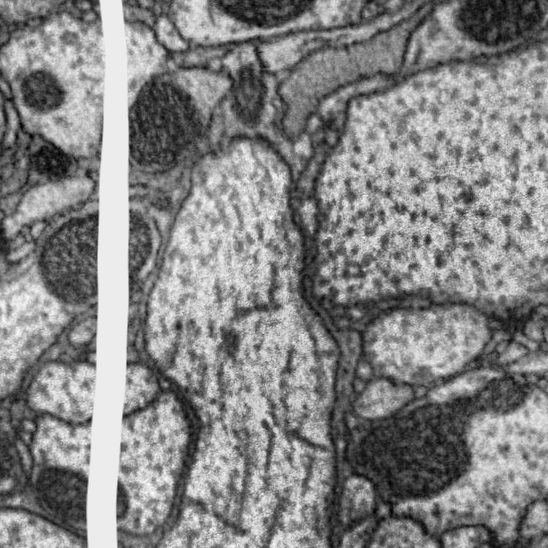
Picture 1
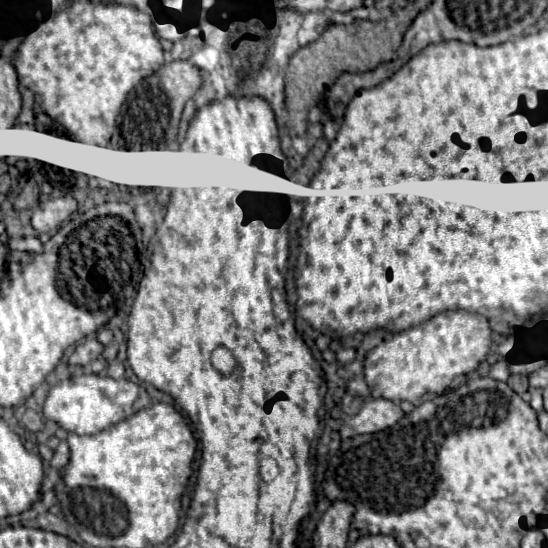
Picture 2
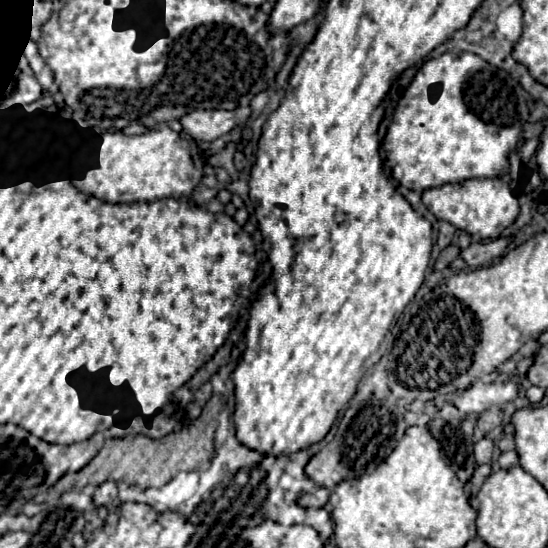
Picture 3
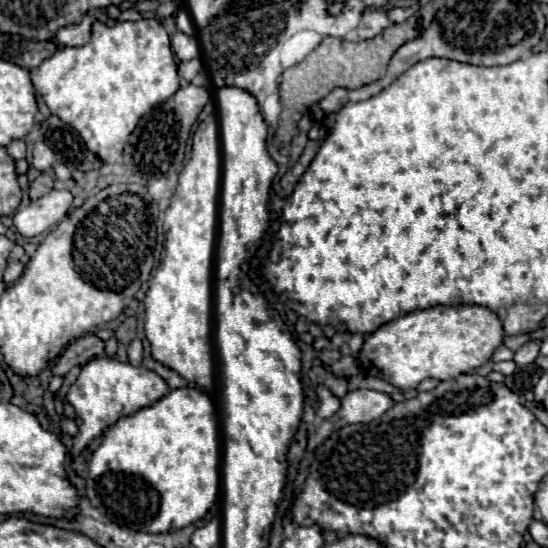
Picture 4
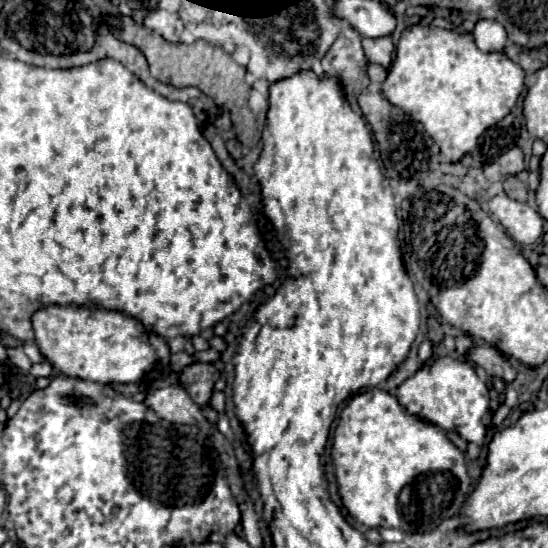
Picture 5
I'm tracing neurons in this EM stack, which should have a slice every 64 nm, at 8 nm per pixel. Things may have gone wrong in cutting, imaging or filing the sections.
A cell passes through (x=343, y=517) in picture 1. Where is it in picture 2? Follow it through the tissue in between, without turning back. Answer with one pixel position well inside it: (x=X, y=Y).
(x=330, y=537)

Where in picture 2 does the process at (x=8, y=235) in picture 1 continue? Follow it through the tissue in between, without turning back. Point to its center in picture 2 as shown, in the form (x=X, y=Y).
(x=50, y=215)

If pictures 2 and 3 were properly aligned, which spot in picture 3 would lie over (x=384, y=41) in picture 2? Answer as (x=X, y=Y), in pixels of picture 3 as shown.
(x=113, y=460)

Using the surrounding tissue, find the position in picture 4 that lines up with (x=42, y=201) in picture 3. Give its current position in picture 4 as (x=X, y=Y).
(x=512, y=288)

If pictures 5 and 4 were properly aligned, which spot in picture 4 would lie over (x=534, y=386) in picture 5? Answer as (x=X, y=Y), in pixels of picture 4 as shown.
(x=23, y=385)

